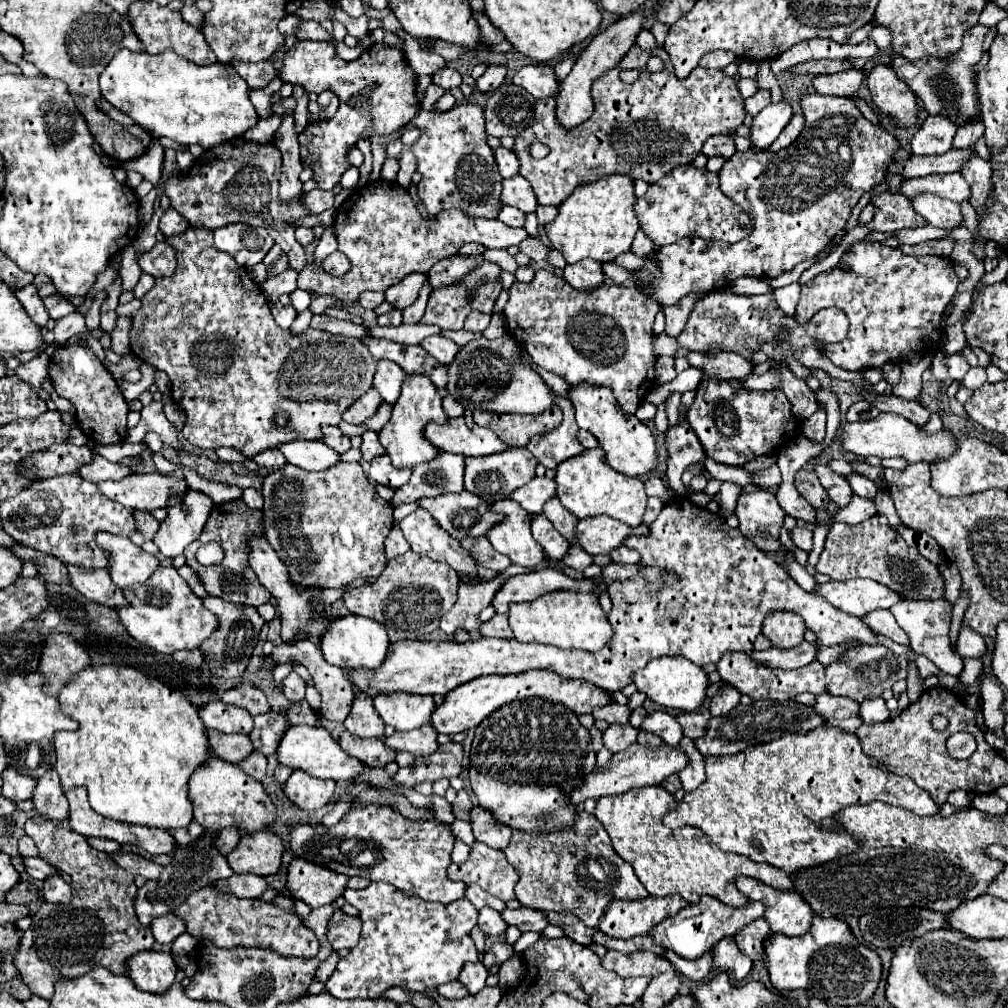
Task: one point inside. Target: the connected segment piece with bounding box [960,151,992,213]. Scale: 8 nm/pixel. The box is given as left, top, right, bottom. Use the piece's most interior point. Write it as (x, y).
(978, 173)

